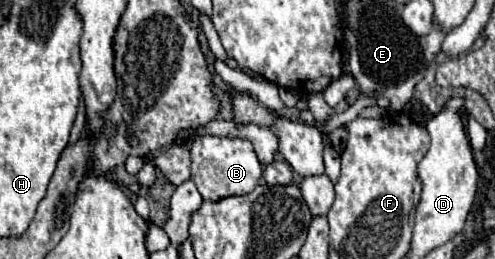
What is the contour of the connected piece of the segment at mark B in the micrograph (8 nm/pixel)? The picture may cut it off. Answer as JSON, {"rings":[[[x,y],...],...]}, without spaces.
{"rings":[[[200,136],[190,148],[192,156],[192,182],[198,186],[198,192],[206,202],[218,202],[228,196],[248,194],[256,188],[262,178],[262,166],[256,158],[250,140],[244,138],[218,138],[218,136]]]}

